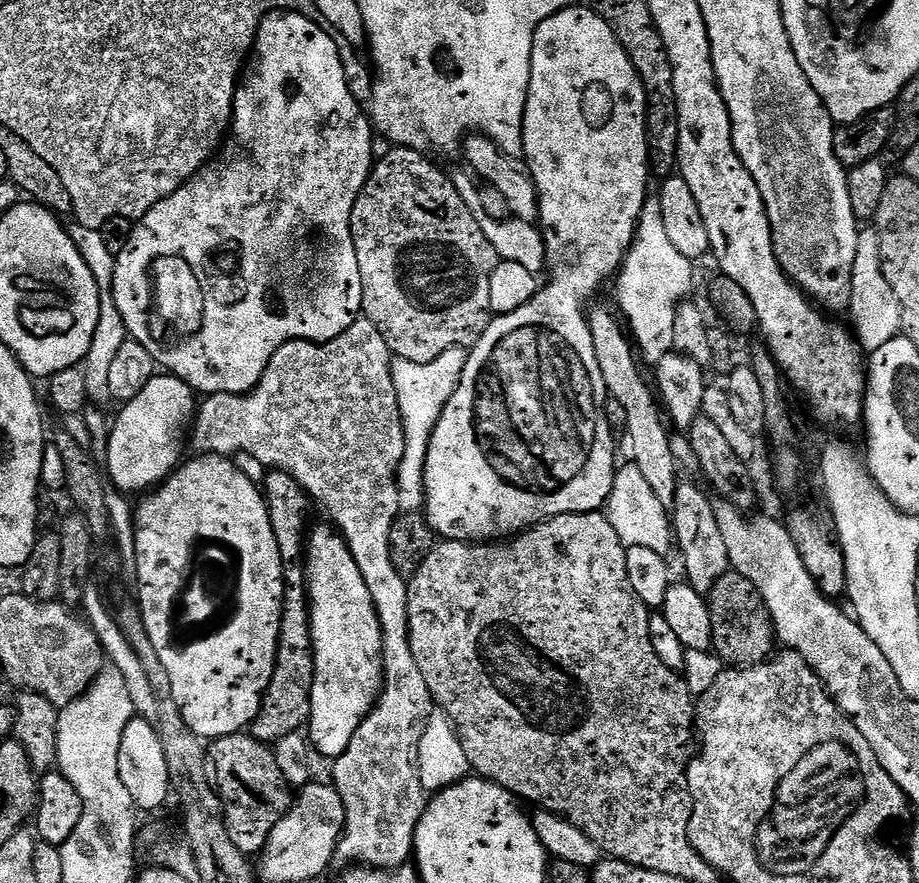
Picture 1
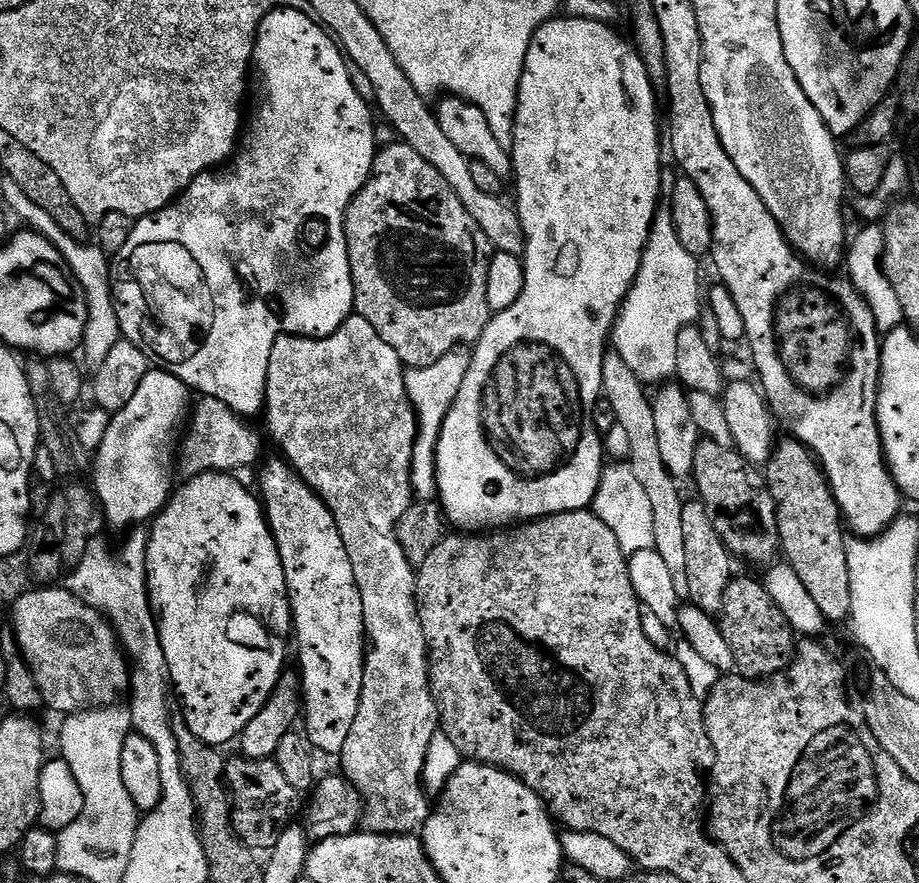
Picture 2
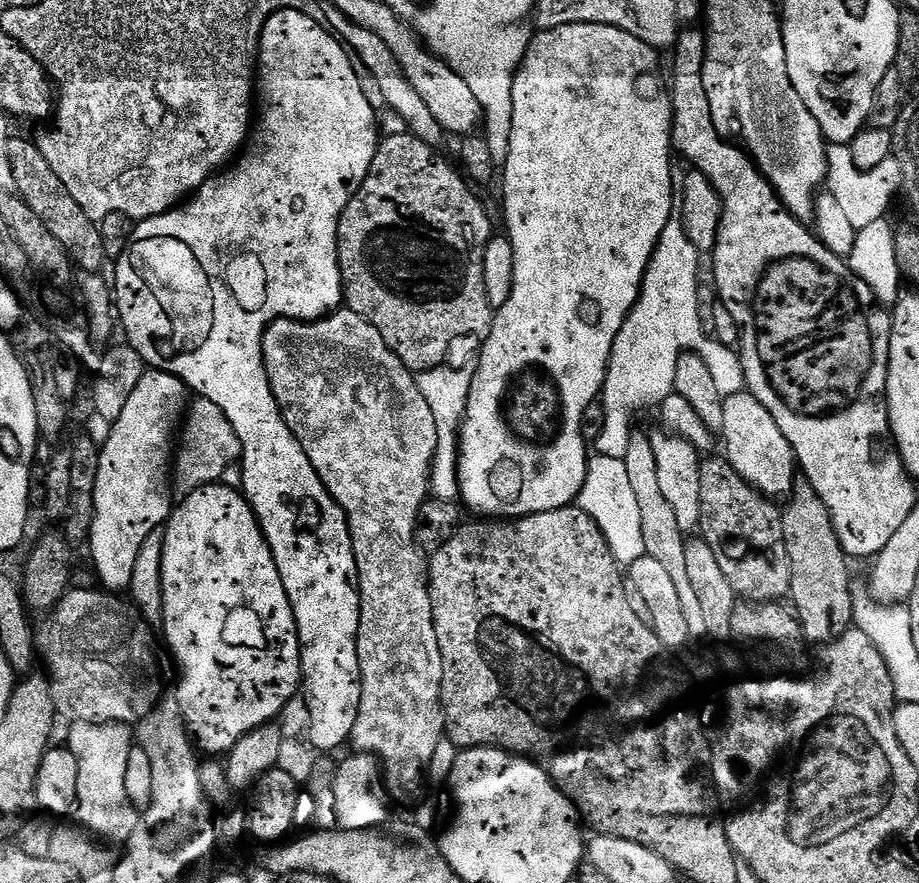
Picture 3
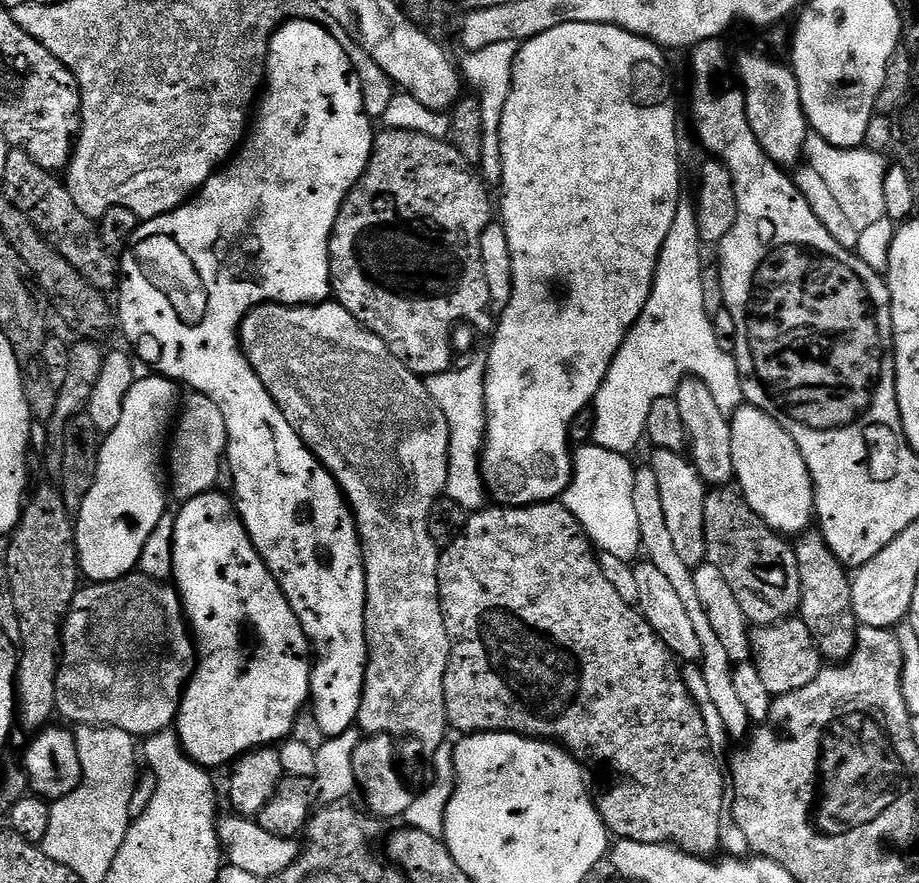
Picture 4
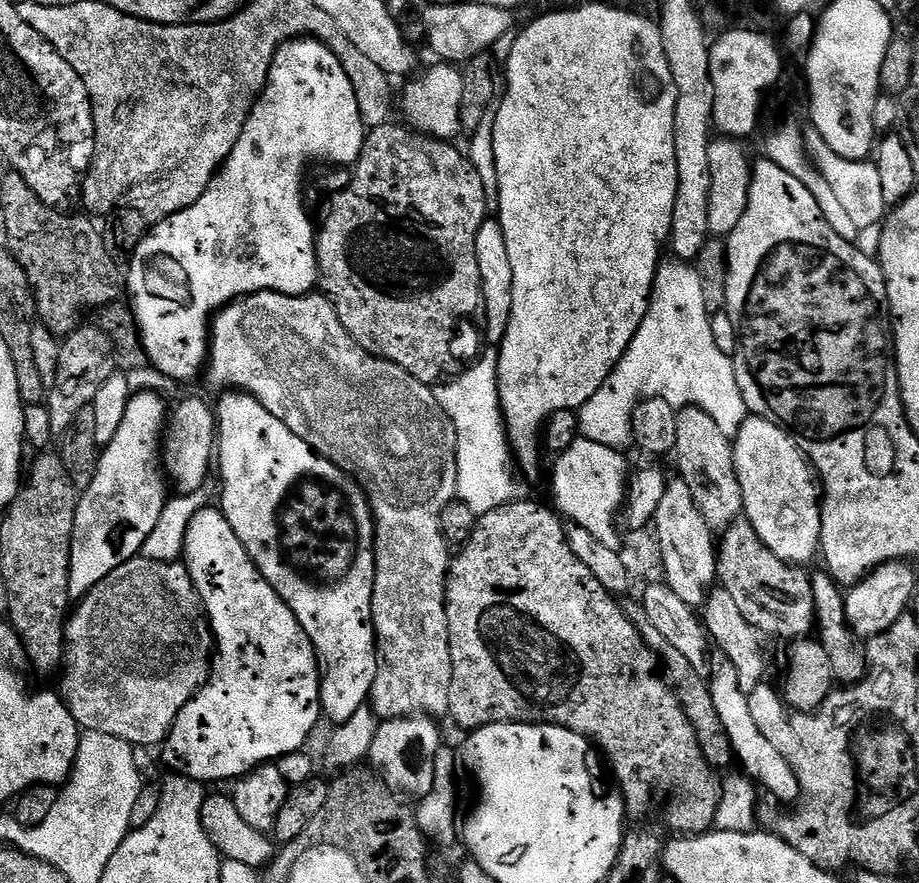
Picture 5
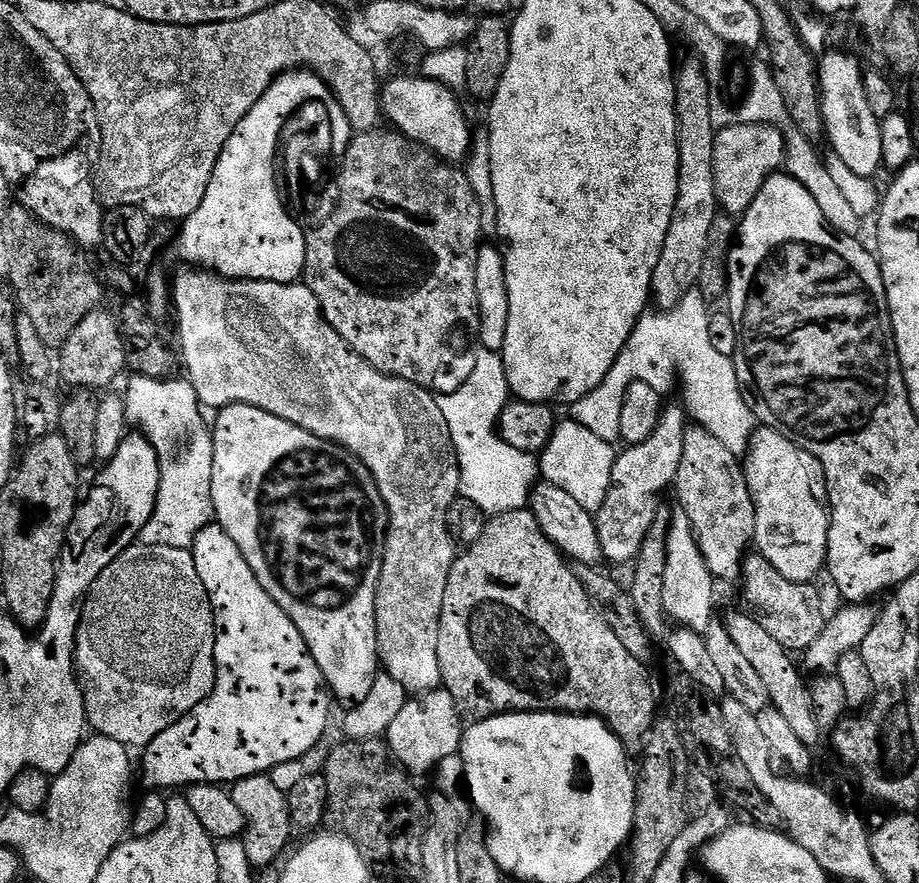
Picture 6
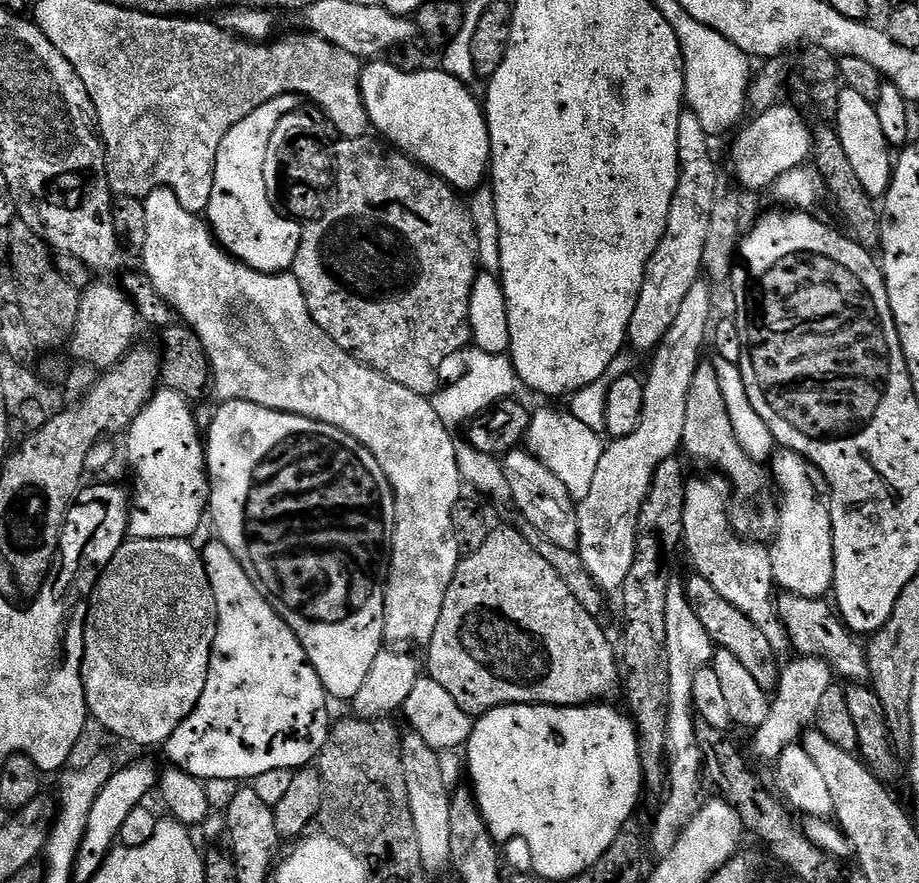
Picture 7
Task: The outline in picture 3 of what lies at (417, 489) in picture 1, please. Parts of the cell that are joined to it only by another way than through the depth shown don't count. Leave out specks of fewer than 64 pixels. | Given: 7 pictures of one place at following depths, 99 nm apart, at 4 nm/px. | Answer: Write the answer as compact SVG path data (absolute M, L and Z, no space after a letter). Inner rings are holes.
M441 366L439 368L431 368L416 376L418 382L418 390L422 390L422 398L426 398L426 402L430 406L430 410L434 413L434 422L438 426L438 450L434 454L434 462L432 463L432 487L431 495L438 500L460 500L460 427L464 425L464 411L468 405L468 395L470 394L470 386L472 385L473 369L469 368L448 368L449 366Z

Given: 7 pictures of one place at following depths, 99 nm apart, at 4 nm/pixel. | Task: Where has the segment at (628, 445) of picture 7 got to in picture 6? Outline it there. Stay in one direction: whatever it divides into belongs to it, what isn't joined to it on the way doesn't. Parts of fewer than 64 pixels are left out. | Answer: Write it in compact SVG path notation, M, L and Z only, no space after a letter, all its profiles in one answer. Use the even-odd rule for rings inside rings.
M668 405L661 411L654 433L642 444L629 445L617 455L603 508L595 515L603 559L619 565L635 561L660 507L660 496L675 483L682 460L682 443L688 427L683 407Z

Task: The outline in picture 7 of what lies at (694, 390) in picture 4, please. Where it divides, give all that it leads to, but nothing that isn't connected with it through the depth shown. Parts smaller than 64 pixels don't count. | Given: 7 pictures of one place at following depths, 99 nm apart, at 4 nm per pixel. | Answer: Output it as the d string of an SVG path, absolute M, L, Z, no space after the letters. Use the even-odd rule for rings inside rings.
M708 474L705 480L689 479L684 485L684 513L682 526L684 538L683 551L688 551L692 559L695 575L706 578L730 606L736 606L762 634L770 641L770 646L778 654L789 651L788 635L776 614L774 599L774 581L772 578L772 553L763 543L749 542L737 536L732 529L730 515L730 488L725 477L720 474Z

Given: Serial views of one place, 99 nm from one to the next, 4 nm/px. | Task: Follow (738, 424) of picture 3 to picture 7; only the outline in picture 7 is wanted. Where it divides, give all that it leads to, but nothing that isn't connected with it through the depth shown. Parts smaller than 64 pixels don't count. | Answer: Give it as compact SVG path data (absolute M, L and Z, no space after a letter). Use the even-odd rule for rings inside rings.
M787 450L777 451L773 455L770 471L780 510L780 528L770 544L773 581L783 591L799 596L827 597L832 592L834 550L824 475L805 456Z

